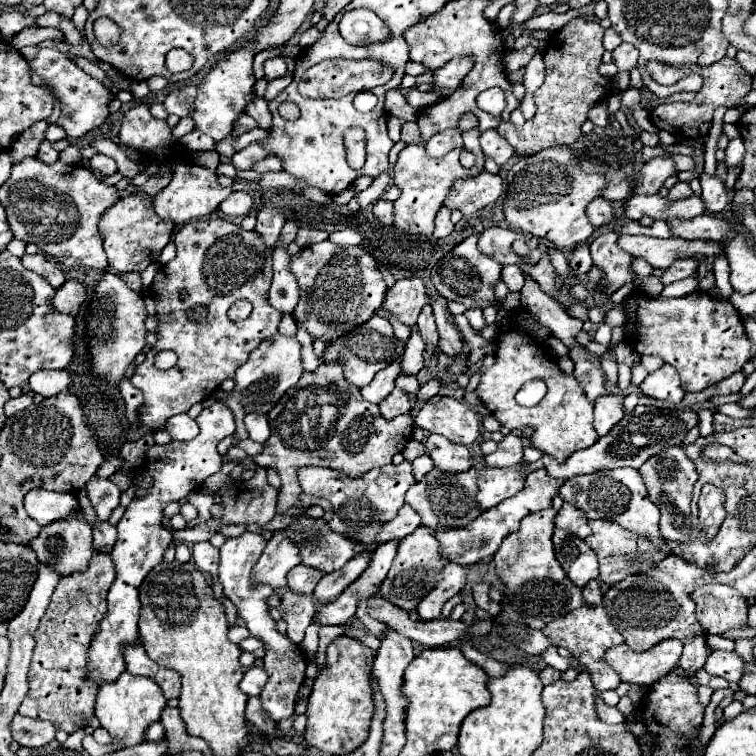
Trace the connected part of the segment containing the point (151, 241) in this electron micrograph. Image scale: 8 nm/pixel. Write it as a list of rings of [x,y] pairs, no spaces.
[[[124,196],[114,206],[104,210],[98,222],[98,232],[102,236],[108,262],[120,274],[132,272],[132,270],[142,272],[148,264],[158,262],[158,254],[162,252],[162,248],[168,244],[172,236],[174,226],[168,226],[168,222],[160,222],[160,218],[156,218],[156,212],[152,210],[150,200],[152,198],[146,200],[140,196]]]

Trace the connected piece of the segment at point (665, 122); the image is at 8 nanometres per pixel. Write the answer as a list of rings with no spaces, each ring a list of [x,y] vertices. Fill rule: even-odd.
[[[722,58],[720,62],[712,64],[712,66],[688,66],[688,68],[670,68],[662,62],[648,62],[648,72],[650,76],[658,82],[658,84],[676,84],[680,78],[688,76],[688,74],[697,73],[702,76],[704,84],[698,90],[696,98],[690,102],[666,102],[656,106],[650,112],[650,120],[656,124],[656,128],[660,130],[668,130],[668,132],[678,132],[678,138],[700,138],[706,136],[710,126],[712,126],[712,114],[716,108],[724,106],[724,108],[736,108],[740,104],[740,100],[752,90],[752,76],[742,70],[742,66],[736,62],[736,58]]]

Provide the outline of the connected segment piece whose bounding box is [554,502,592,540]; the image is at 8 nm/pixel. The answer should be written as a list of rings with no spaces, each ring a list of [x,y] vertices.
[[[564,502],[558,516],[556,516],[556,522],[554,522],[558,528],[578,536],[578,538],[586,538],[592,534],[592,528],[588,526],[588,516],[586,512],[578,510],[572,502]]]

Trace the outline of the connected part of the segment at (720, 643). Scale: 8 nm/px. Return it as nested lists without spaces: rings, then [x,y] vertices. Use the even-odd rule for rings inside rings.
[[[709,635],[706,638],[706,644],[712,650],[735,650],[735,642],[731,639],[726,639],[718,635]]]

